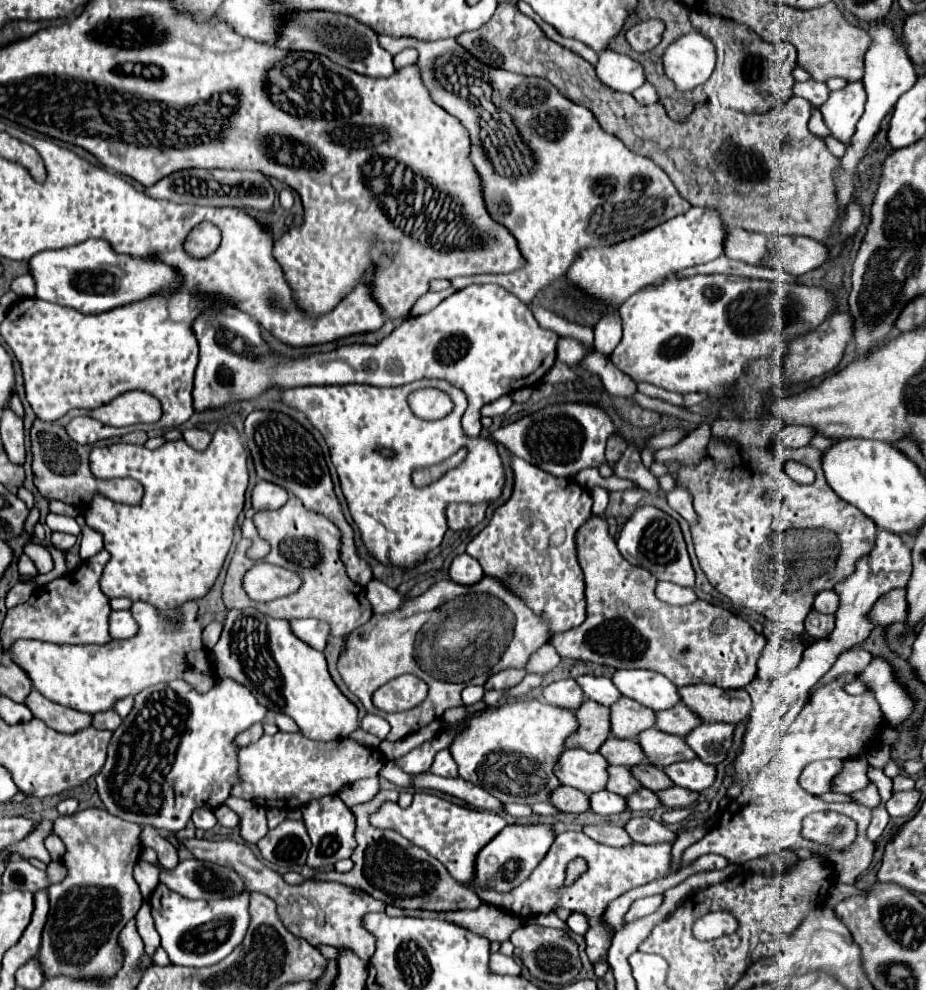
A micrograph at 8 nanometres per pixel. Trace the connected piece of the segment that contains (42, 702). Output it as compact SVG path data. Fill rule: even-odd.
M32 689L32 693L26 697L24 705L32 711L34 717L42 719L48 727L62 731L62 733L74 733L78 729L90 727L90 721L92 721L92 715L58 705L58 703L46 699L44 695L40 695L36 689Z

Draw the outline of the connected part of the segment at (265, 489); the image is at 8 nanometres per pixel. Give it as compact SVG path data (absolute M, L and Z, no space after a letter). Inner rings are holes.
M258 481L252 491L252 509L254 511L270 511L278 509L288 501L288 493L274 483Z

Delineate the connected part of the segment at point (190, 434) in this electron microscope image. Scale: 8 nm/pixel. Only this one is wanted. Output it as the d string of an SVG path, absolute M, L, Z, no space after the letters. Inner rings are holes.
M186 429L184 431L184 441L196 449L196 451L204 451L210 445L212 435L208 431L200 431L200 429Z

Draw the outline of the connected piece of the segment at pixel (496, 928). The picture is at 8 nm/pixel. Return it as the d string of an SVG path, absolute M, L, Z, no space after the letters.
M482 903L478 909L462 909L462 911L450 911L450 913L436 913L436 919L454 921L456 925L462 925L482 937L490 937L490 941L506 941L510 935L522 926L520 917L502 913L500 909Z

